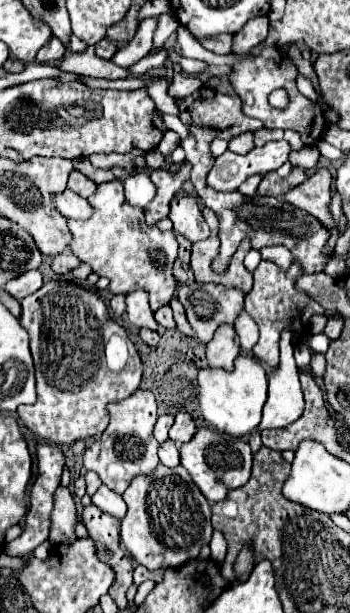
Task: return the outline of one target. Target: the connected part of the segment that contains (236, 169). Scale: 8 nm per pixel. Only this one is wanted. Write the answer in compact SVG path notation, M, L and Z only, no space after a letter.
M286 140L268 142L260 148L252 148L248 154L234 154L226 150L216 158L212 170L208 172L208 186L220 192L238 190L238 186L254 174L264 176L270 170L280 168L290 154L290 146Z

